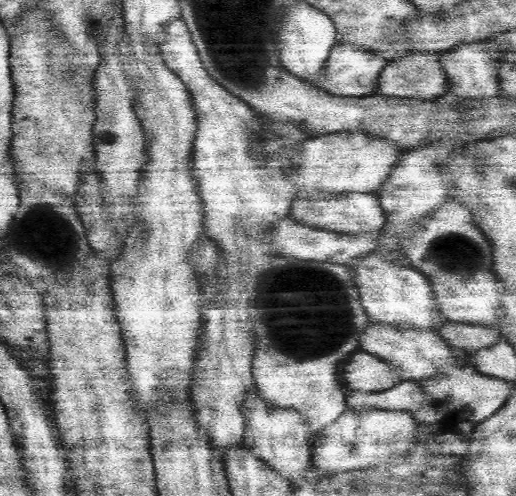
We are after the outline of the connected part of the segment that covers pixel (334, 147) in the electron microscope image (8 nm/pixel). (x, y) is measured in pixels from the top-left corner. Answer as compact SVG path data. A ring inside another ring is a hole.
M339 130L329 134L311 136L301 144L301 152L293 157L297 167L297 189L295 199L308 199L320 192L374 193L393 172L395 164L409 150L401 150L395 142L361 130Z

